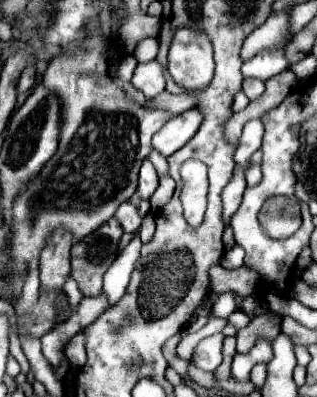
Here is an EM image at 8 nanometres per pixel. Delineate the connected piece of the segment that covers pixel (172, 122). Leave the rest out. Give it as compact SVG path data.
M196 108L186 110L174 118L170 118L156 134L152 140L154 150L158 150L162 156L170 156L176 150L180 150L198 130L202 122L202 116Z

